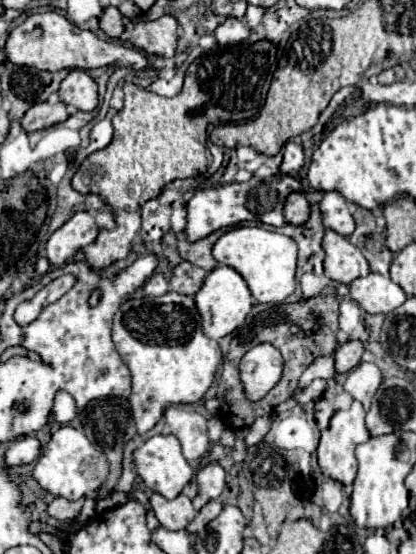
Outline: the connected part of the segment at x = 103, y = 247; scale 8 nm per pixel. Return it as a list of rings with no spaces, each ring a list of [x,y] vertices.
[[[269,41],[239,43],[239,45],[211,49],[189,65],[183,89],[173,99],[161,97],[161,95],[141,89],[133,83],[123,85],[125,99],[123,99],[123,109],[113,117],[113,129],[115,129],[113,141],[105,149],[91,153],[81,163],[79,171],[73,175],[73,181],[71,181],[75,191],[95,193],[95,195],[103,197],[103,201],[111,207],[111,211],[115,215],[115,223],[117,223],[115,229],[101,229],[97,239],[83,249],[89,265],[103,269],[103,267],[111,265],[113,261],[127,257],[127,253],[131,251],[131,241],[141,229],[143,203],[159,197],[163,187],[167,183],[171,183],[173,179],[195,177],[195,175],[207,171],[205,141],[208,140],[209,123],[239,123],[239,121],[253,119],[259,113],[259,109],[263,107],[263,91],[265,91],[267,75],[271,81],[271,73],[275,71],[275,53],[277,53],[277,49]]]

